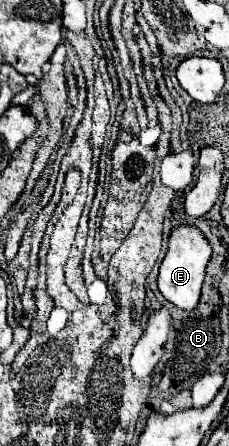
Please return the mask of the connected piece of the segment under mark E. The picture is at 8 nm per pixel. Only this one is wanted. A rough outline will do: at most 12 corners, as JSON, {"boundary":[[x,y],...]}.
{"boundary":[[196,227],[172,229],[158,291],[192,311],[212,247]]}

